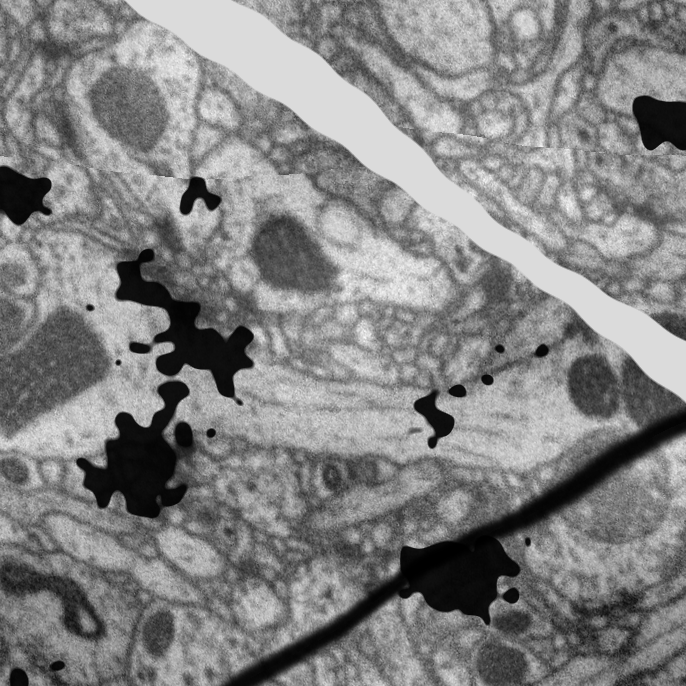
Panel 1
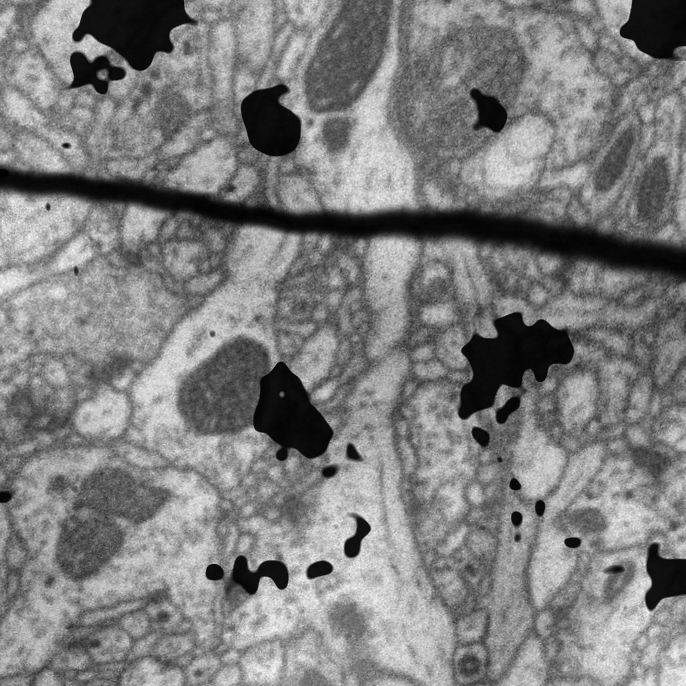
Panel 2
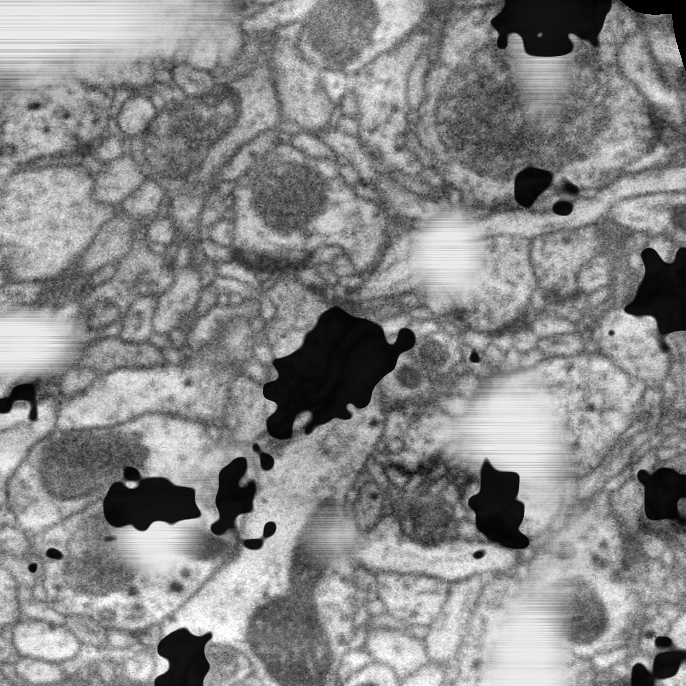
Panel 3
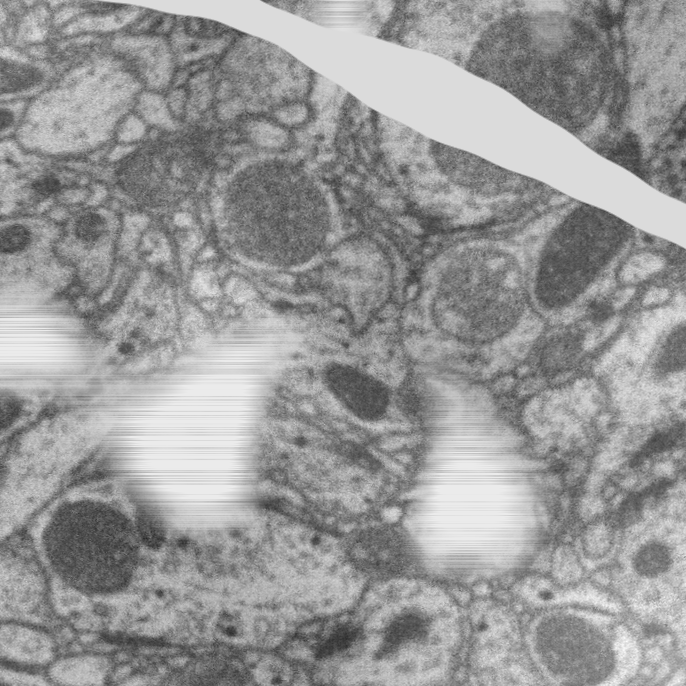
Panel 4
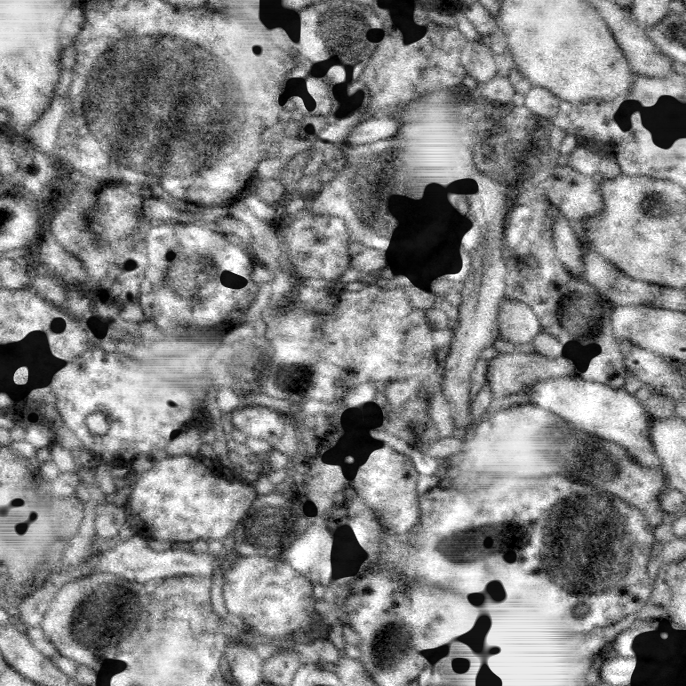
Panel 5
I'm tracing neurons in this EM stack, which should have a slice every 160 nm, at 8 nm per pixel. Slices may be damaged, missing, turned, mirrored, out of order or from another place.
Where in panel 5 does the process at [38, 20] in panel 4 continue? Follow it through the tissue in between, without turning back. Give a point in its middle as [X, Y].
[649, 6]

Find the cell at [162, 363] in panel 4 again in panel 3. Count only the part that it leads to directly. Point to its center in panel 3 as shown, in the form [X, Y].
[182, 297]

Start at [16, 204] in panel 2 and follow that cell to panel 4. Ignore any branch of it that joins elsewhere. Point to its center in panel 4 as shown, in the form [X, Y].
[11, 268]

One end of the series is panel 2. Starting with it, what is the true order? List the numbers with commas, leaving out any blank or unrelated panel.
2, 1, 3, 5, 4

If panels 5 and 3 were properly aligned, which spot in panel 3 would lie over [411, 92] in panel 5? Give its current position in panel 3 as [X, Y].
[274, 92]

